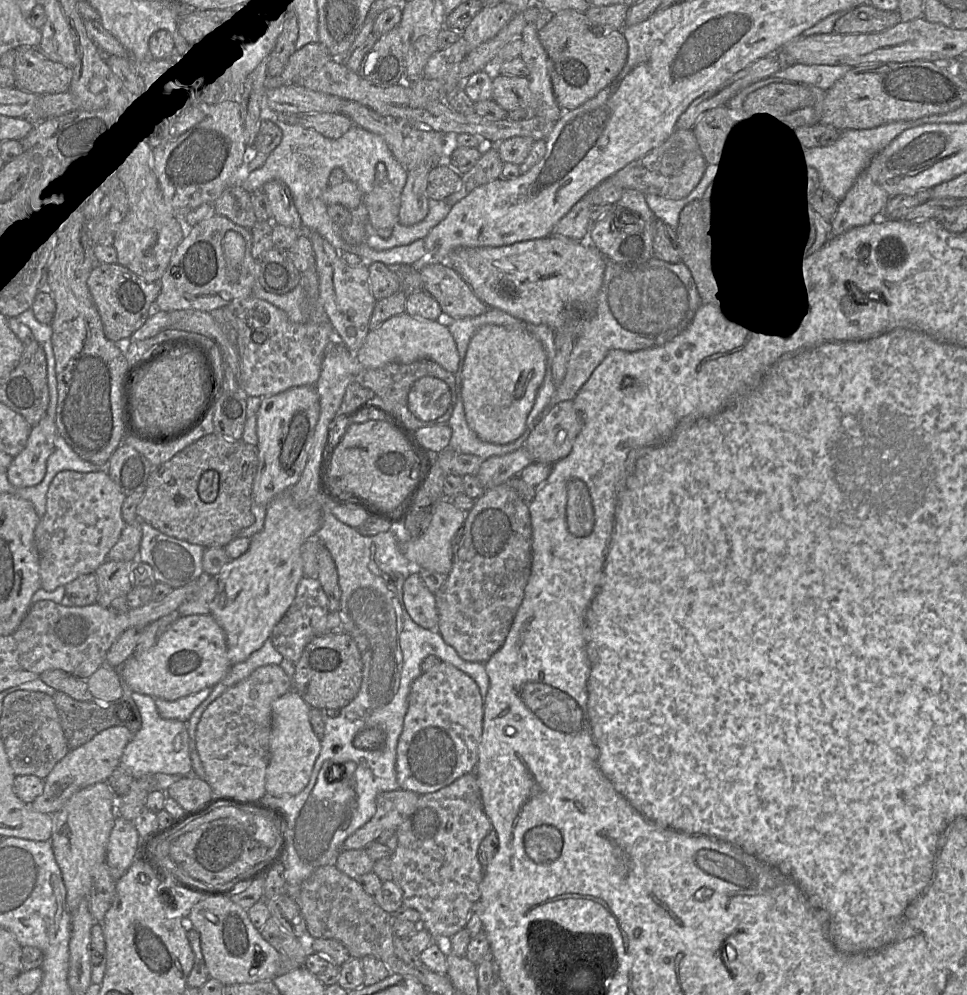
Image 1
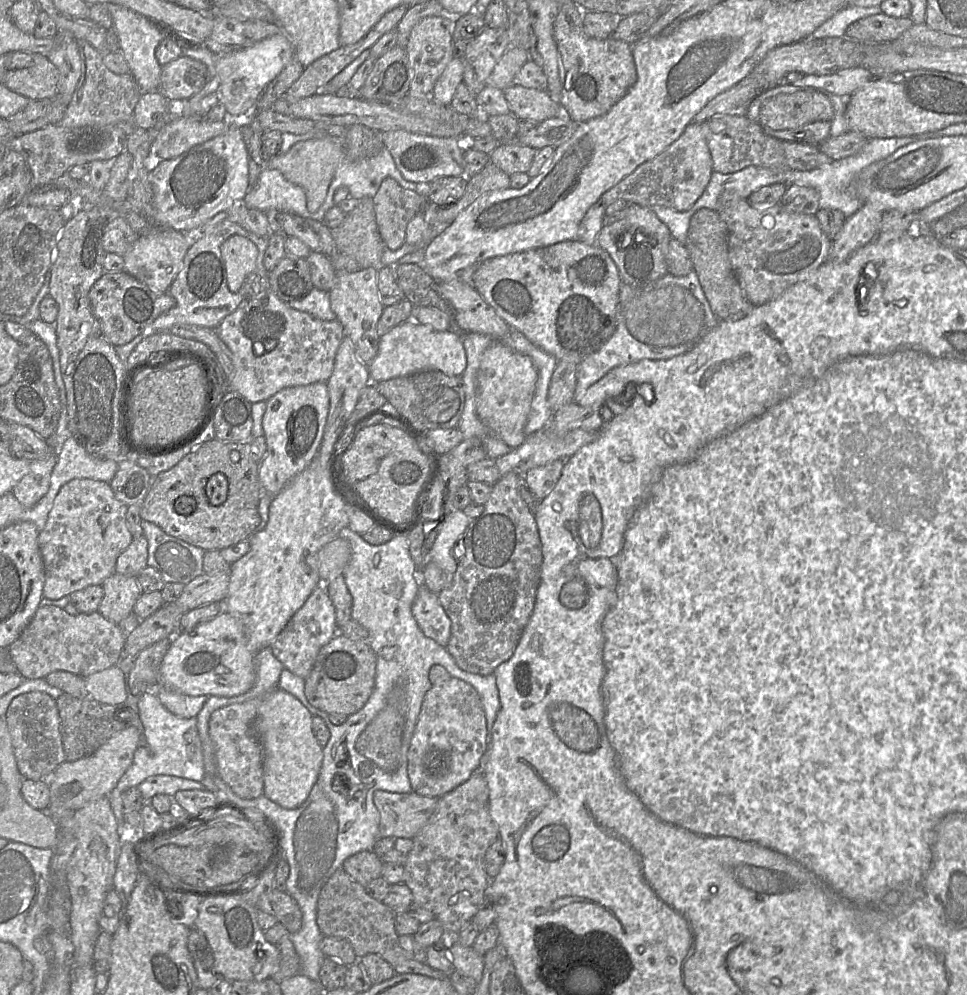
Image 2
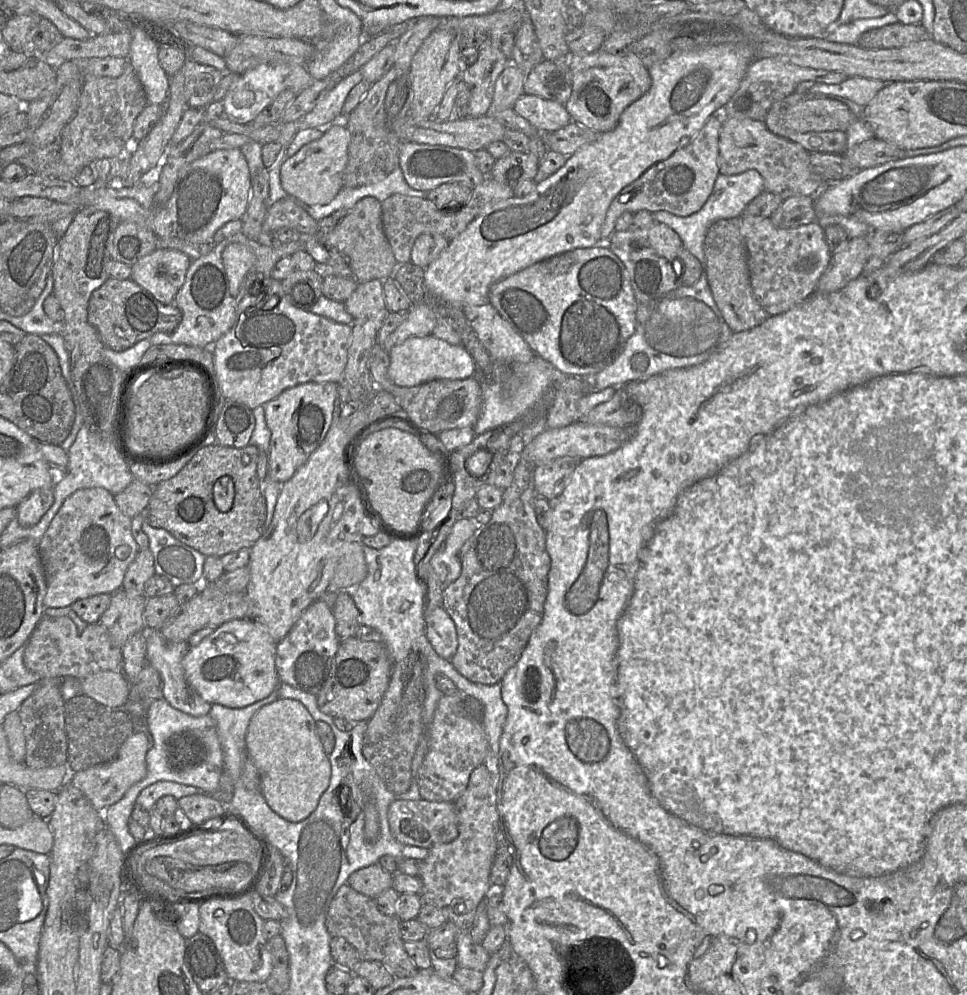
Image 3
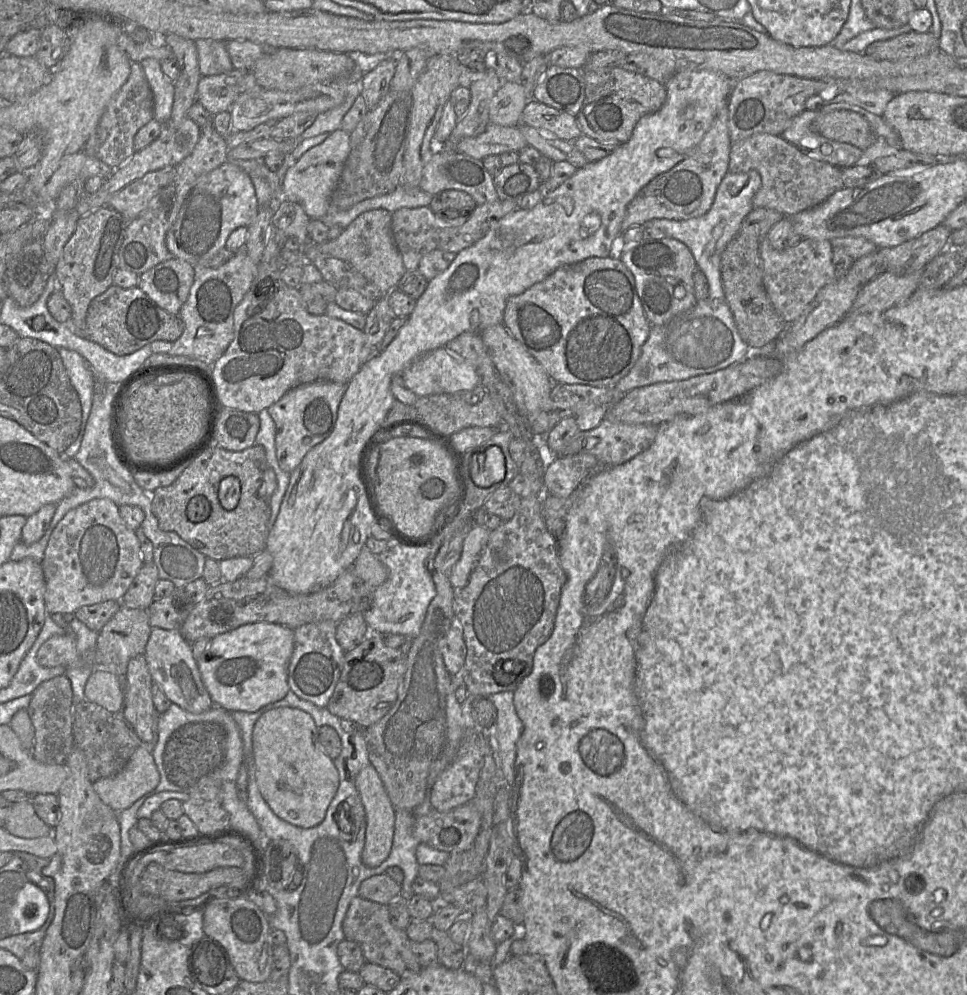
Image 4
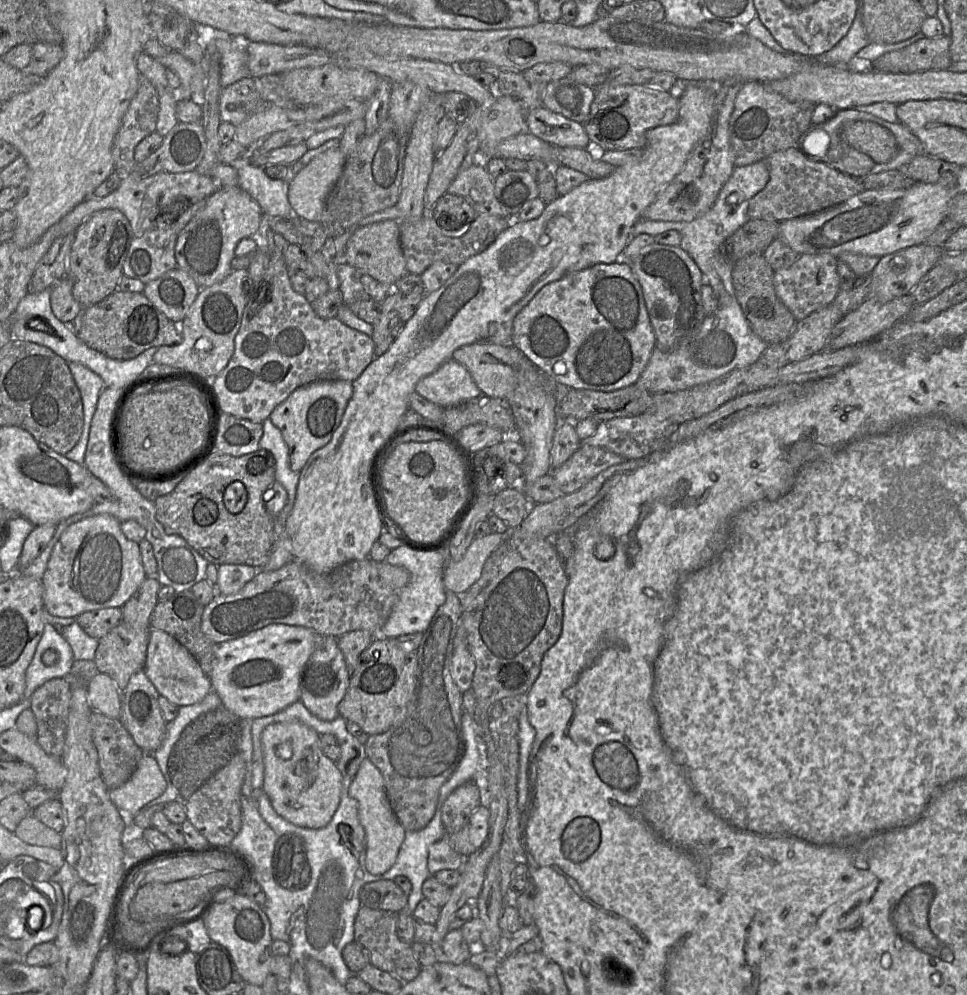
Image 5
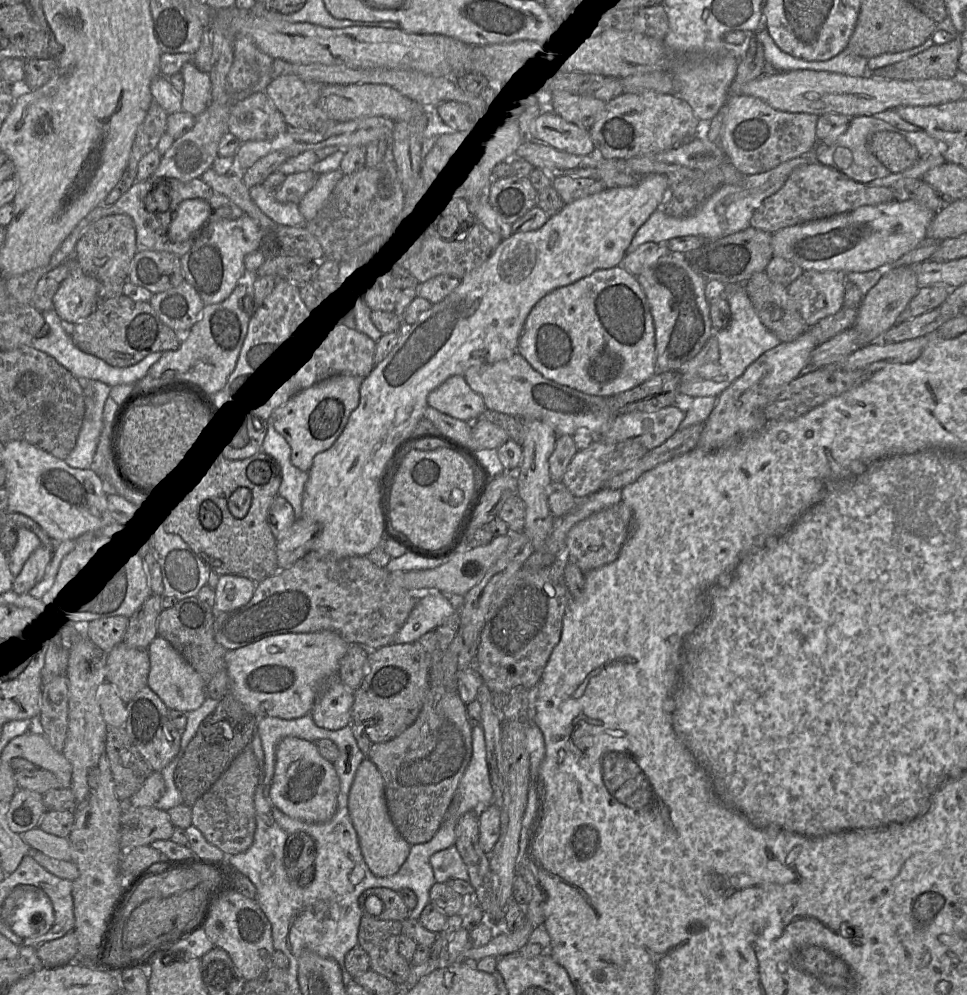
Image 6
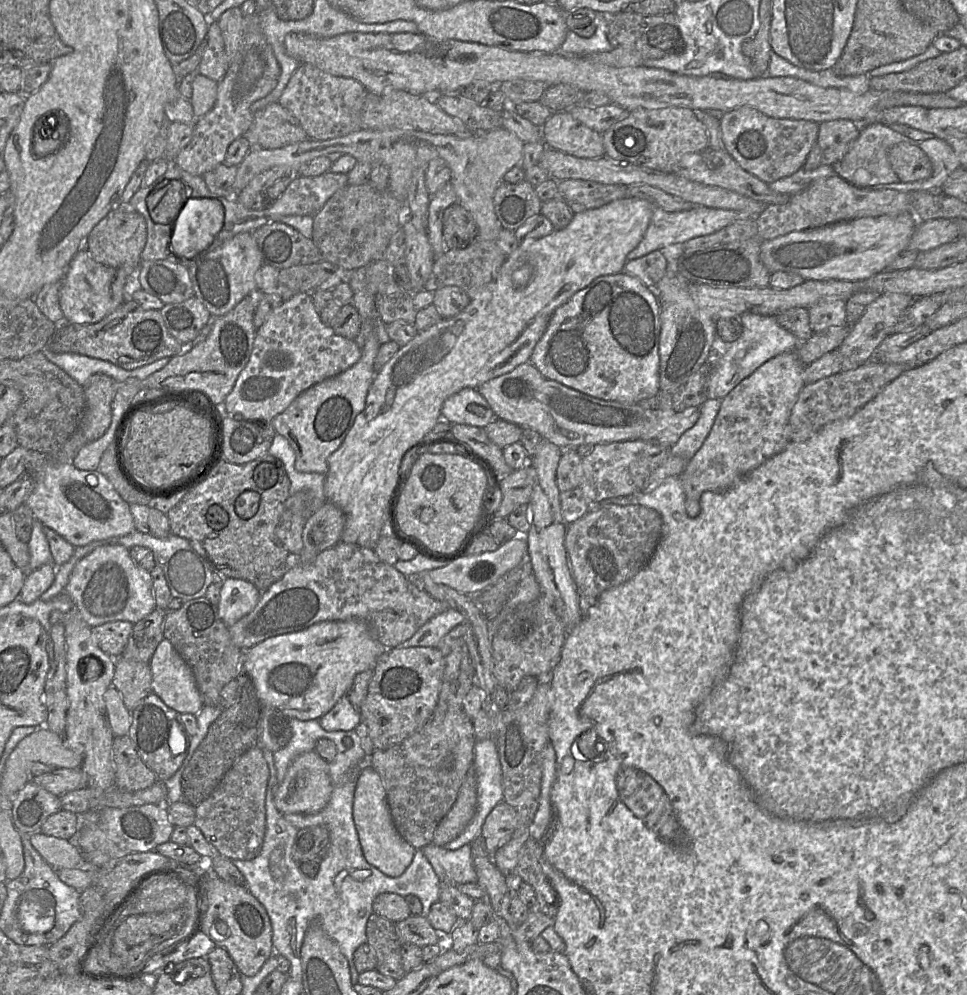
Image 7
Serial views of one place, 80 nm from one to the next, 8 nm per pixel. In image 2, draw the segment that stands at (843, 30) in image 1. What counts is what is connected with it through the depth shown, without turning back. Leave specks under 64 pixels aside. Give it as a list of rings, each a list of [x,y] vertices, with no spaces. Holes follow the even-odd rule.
[[[881,11],[853,22],[846,30],[846,37],[864,44],[892,42],[914,24],[910,17],[895,18]]]

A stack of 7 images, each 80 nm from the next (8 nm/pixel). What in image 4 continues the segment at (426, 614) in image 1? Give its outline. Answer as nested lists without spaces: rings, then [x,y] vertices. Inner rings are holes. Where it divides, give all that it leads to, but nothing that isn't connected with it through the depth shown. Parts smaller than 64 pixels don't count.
[[[455,617],[452,626],[439,641],[439,650],[448,672],[457,676],[464,666],[467,647],[462,625]]]

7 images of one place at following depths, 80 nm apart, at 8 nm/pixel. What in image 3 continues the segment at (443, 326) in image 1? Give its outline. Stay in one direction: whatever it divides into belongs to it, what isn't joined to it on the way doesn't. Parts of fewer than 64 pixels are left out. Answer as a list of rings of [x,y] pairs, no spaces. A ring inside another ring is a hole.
[[[433,335],[408,338],[395,345],[388,355],[388,377],[400,387],[413,387],[438,379],[463,380],[477,374],[477,366],[465,347],[451,345]]]

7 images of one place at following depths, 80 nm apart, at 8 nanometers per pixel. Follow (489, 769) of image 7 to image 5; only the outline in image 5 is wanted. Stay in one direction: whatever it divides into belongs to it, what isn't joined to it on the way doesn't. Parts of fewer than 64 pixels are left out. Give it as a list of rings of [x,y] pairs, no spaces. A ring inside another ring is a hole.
[[[463,710],[462,730],[465,738],[464,757],[440,791],[440,805],[459,786],[473,782],[480,791],[485,791],[488,787],[487,772],[481,769],[480,755],[478,751],[476,731],[477,724],[472,717]]]

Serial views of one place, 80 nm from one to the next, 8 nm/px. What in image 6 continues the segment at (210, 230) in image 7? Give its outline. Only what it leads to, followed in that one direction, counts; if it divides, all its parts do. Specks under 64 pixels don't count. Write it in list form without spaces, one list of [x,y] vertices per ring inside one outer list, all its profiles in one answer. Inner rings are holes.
[[[202,199],[183,201],[172,214],[168,237],[172,244],[191,243],[204,225],[213,217],[211,205]]]

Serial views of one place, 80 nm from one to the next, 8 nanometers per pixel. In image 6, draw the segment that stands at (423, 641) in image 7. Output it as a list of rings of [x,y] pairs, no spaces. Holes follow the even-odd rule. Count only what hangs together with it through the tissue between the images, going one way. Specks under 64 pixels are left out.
[[[438,589],[408,590],[417,603],[395,637],[394,643],[415,643],[420,637],[456,613],[447,596]]]

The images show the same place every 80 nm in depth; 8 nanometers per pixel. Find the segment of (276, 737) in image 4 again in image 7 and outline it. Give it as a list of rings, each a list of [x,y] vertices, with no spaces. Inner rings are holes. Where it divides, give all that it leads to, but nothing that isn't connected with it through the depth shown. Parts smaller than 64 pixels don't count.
[[[314,750],[296,757],[279,782],[274,795],[276,809],[281,814],[313,814],[323,810],[331,799],[334,786],[329,774],[329,763]]]

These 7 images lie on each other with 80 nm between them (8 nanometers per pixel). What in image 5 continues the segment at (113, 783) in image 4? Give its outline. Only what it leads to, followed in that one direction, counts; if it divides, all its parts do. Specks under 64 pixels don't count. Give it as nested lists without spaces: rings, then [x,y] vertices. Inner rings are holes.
[[[144,753],[131,778],[122,786],[110,789],[109,796],[119,811],[136,814],[166,790],[167,782],[152,754]]]

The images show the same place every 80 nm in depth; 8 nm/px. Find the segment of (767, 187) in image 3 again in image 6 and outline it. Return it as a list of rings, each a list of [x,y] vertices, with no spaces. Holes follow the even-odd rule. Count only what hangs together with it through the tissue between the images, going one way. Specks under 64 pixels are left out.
[[[809,162],[795,168],[783,187],[766,198],[751,218],[751,227],[774,234],[795,225],[853,211],[865,205],[879,205],[896,200],[890,188],[854,181],[831,167]]]

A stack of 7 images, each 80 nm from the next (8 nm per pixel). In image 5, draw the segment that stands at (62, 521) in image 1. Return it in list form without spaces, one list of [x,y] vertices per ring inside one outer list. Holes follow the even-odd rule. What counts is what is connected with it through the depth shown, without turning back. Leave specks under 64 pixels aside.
[[[100,513],[70,523],[55,543],[42,576],[43,607],[51,615],[77,618],[80,614],[122,606],[147,575],[139,544],[129,540],[114,516]]]

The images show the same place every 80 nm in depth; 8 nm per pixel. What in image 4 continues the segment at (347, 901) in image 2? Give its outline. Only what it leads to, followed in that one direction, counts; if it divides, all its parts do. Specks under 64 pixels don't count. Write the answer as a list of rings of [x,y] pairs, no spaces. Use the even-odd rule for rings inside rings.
[[[360,896],[354,897],[343,920],[342,928],[345,940],[351,940],[361,947],[366,963],[387,968],[402,979],[412,978],[423,969],[411,951],[412,941],[406,932],[393,925],[387,905]]]

